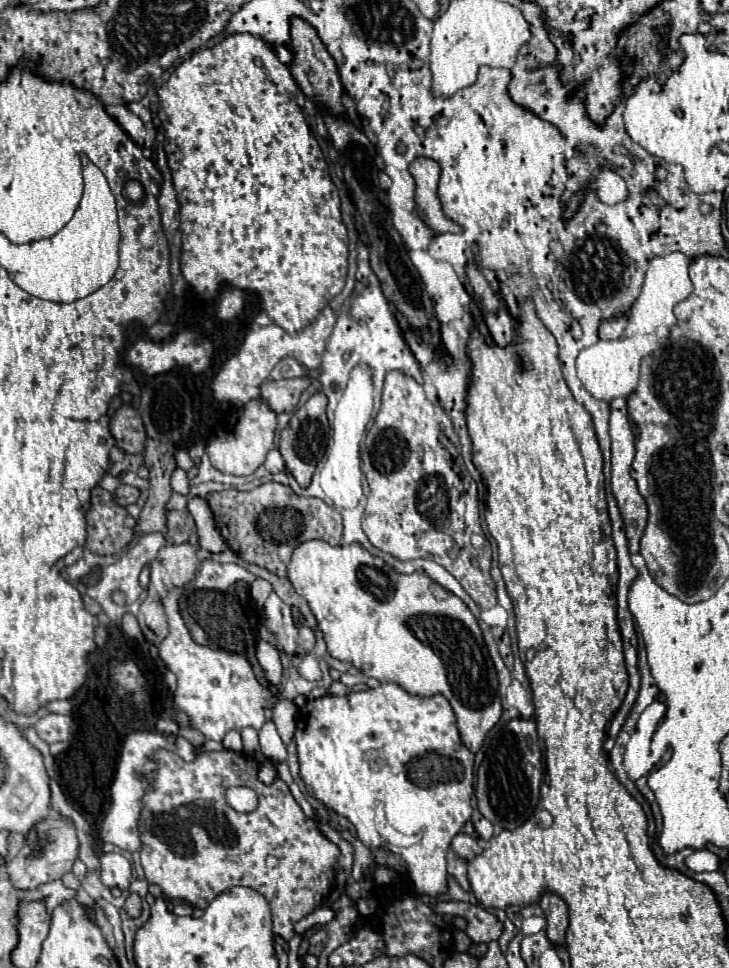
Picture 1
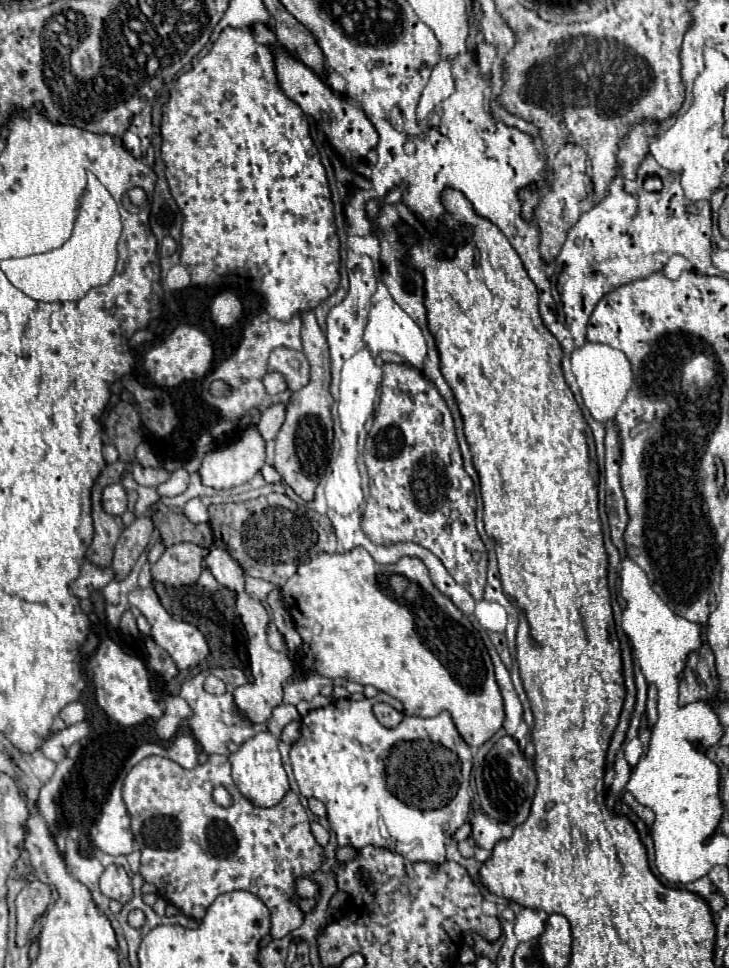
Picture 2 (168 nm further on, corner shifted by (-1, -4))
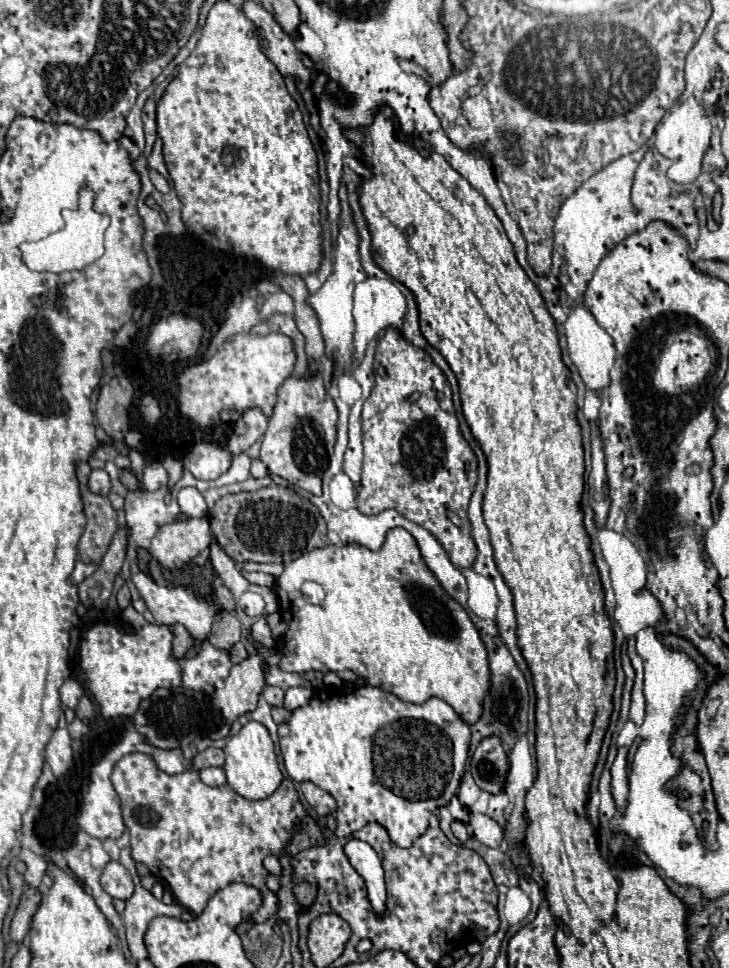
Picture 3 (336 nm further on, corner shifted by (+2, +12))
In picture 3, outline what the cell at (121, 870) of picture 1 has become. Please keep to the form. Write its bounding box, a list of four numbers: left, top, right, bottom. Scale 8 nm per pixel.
[100,862,134,900]

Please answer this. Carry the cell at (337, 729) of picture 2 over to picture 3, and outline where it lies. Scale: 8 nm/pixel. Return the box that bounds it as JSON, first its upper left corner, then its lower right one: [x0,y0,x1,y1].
[278,685,470,848]

